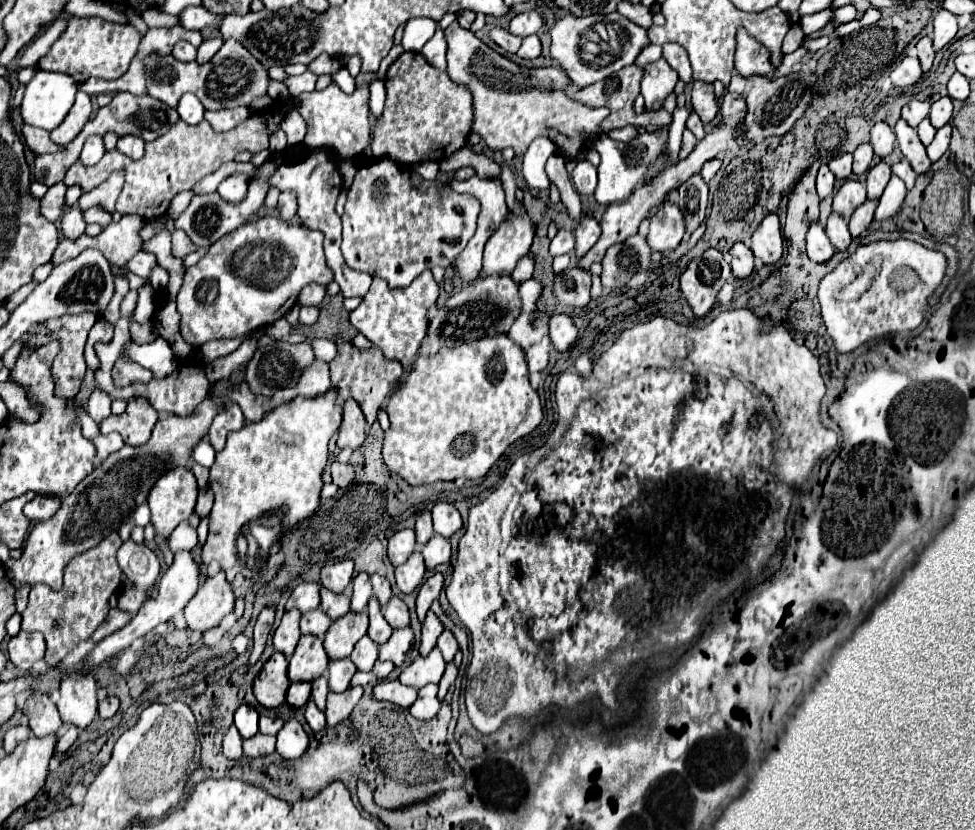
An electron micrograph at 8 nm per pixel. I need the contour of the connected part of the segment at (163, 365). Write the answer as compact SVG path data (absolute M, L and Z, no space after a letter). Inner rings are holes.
M157 338L155 342L143 345L130 341L129 344L123 346L122 350L131 361L137 360L137 364L151 370L155 374L155 378L165 378L177 368L175 354L169 348L167 340L163 340L163 338Z

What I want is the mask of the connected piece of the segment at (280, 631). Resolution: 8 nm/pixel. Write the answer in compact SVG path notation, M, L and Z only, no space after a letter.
M291 608L283 614L281 624L277 626L275 634L273 634L273 648L283 652L287 658L293 654L297 640L299 640L299 616L301 612L297 612L297 608Z

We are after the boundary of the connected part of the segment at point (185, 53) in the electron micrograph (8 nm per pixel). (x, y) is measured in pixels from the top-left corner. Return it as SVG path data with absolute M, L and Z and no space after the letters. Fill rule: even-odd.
M177 42L173 48L173 56L181 62L193 62L197 56L197 48L191 46L189 42Z

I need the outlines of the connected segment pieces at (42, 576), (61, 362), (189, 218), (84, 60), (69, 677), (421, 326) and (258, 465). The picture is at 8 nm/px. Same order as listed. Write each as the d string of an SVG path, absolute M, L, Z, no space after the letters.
M207 398L189 416L161 416L147 444L123 446L119 452L109 456L87 478L83 478L69 496L61 498L59 510L49 520L41 520L31 526L21 558L11 558L5 564L11 584L19 588L23 584L33 586L37 582L43 582L59 590L67 560L77 552L93 548L97 542L101 542L101 538L115 532L133 514L135 506L145 502L145 494L149 494L153 482L163 472L167 472L167 468L185 466L187 462L191 462L191 450L209 432L209 424L215 414L217 404Z
M85 312L85 314L77 314L77 316L61 316L61 318L55 318L55 320L45 320L39 326L39 330L35 330L35 332L25 336L27 350L37 350L37 348L45 346L49 340L57 340L59 342L61 348L59 348L59 354L55 356L53 366L51 366L51 376L53 376L53 382L55 382L55 396L71 400L79 392L83 376L85 376L83 348L85 348L87 334L93 328L95 320L97 320L97 316L93 312Z
M267 160L261 168L259 168L259 178L251 178L249 180L249 196L239 202L239 204L231 204L231 202L225 202L217 192L213 194L205 194L205 196L193 196L189 208L175 220L175 228L183 230L191 240L193 244L197 246L211 246L213 242L217 242L221 236L233 232L235 228L239 228L241 224L245 224L261 206L263 206L263 200L265 200L265 194L269 190L269 176L277 170L277 164L273 160Z
M71 18L67 30L61 38L49 48L49 52L37 62L39 70L51 72L65 72L75 78L77 84L85 82L87 78L103 78L115 80L127 72L129 62L137 54L141 36L133 26L123 26L115 22L107 22L103 18Z
M73 672L61 676L61 698L57 702L63 722L77 728L89 726L97 718L97 690L99 684L93 672Z
M425 270L405 288L389 288L383 278L373 278L369 292L363 302L351 312L351 324L369 338L377 348L383 350L385 358L397 360L403 364L405 372L411 372L411 364L417 356L419 344L427 332L427 312L439 298L439 286L433 280L431 270Z
M335 388L329 390L329 394L319 398L297 398L289 404L281 404L281 408L275 408L269 412L261 422L245 424L237 432L229 432L225 448L217 454L215 464L211 466L211 478L209 488L215 494L215 504L211 510L211 530L209 538L203 544L203 562L209 564L211 560L217 560L219 566L225 570L227 578L233 580L235 574L241 570L239 558L237 558L237 538L251 520L257 520L265 514L283 514L281 524L285 530L293 528L299 520L309 518L319 508L319 490L323 486L321 474L327 464L327 444L333 432L341 424L341 408L335 406Z

